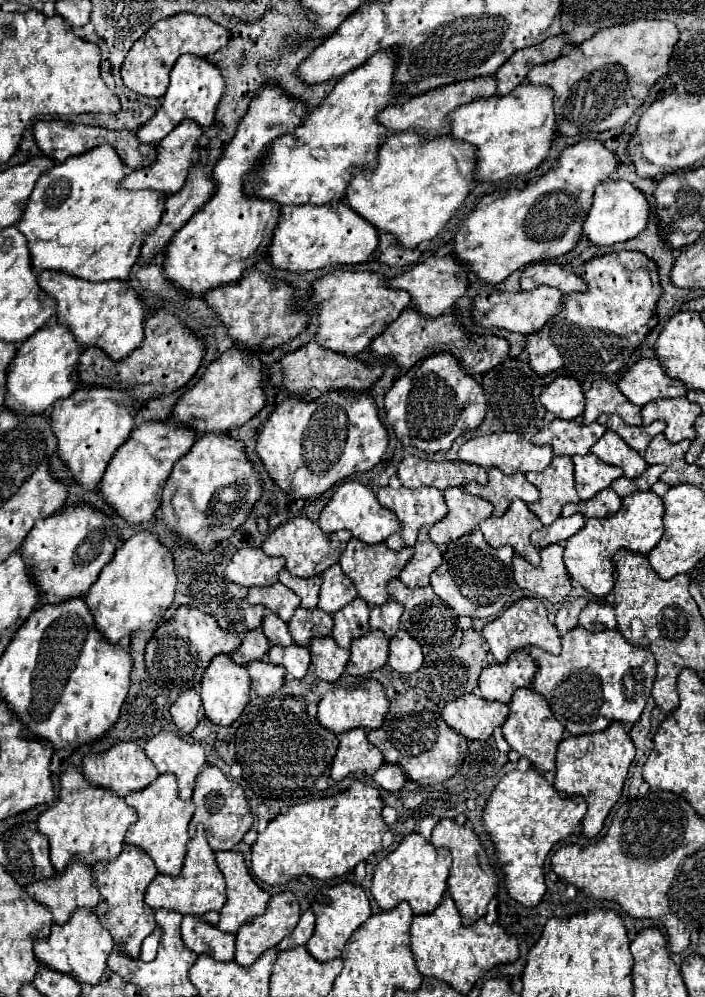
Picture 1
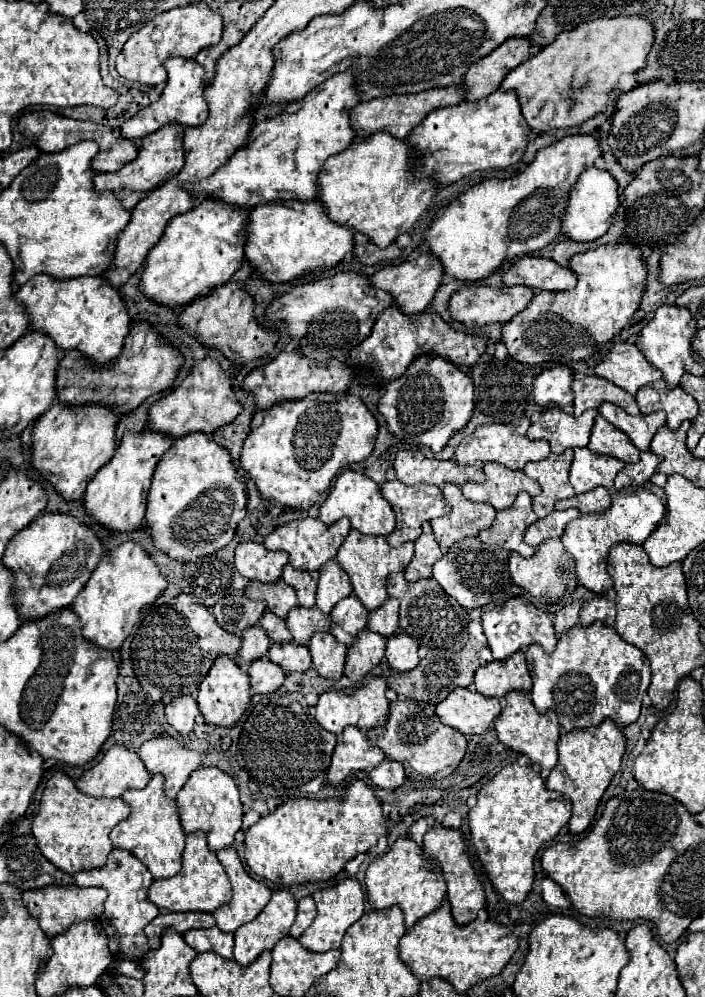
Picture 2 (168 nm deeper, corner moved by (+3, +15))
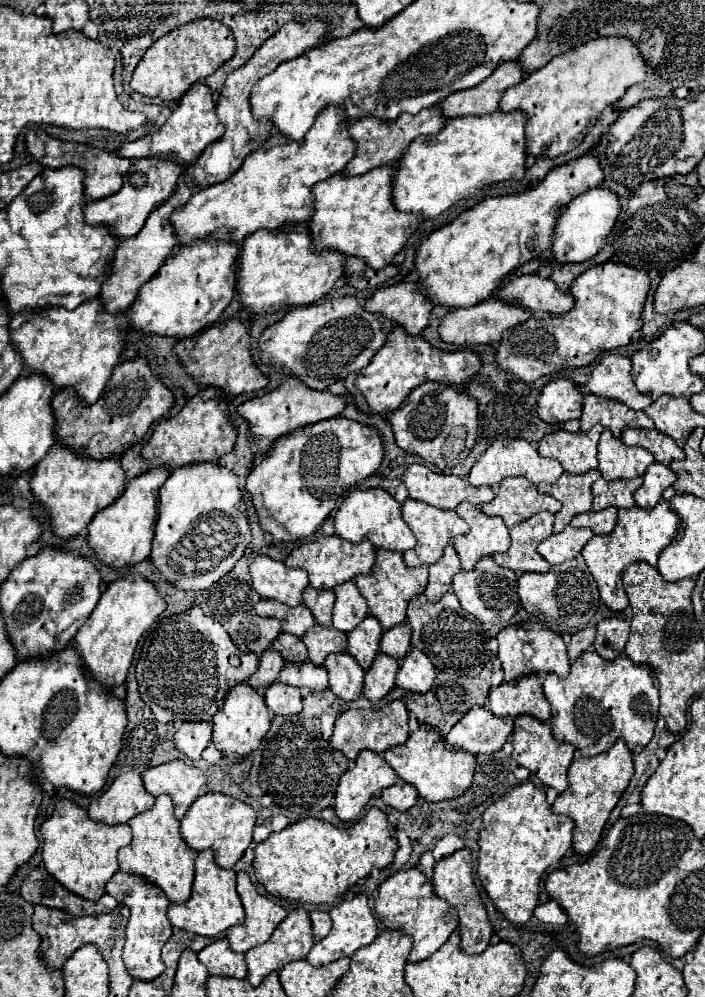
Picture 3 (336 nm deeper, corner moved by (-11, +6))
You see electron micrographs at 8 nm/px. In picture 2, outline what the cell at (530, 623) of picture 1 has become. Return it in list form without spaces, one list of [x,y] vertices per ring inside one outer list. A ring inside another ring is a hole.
[[[511,598],[503,606],[497,606],[493,610],[483,612],[481,622],[483,622],[483,632],[487,636],[487,642],[489,642],[489,648],[491,648],[495,660],[505,660],[511,654],[515,654],[515,652],[519,652],[531,644],[541,644],[541,648],[547,654],[551,654],[555,650],[557,638],[555,638],[551,618],[543,610],[531,606],[523,598]]]

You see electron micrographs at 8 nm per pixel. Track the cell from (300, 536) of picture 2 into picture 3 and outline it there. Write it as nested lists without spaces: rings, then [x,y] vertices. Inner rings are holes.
[[[337,535],[303,543],[303,545],[295,547],[283,559],[283,563],[287,567],[303,567],[309,573],[311,587],[315,587],[315,589],[333,589],[339,583],[355,579],[355,575],[359,575],[359,573],[369,573],[373,567],[373,561],[375,561],[375,549],[371,543],[367,543],[367,541],[351,543],[351,541],[345,541]]]

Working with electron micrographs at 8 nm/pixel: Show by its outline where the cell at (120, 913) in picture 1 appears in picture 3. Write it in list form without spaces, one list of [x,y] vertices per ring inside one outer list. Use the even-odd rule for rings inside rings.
[[[117,871],[107,881],[105,893],[115,897],[119,905],[127,905],[131,911],[125,927],[125,949],[123,949],[123,961],[129,969],[129,975],[133,979],[143,979],[143,981],[159,977],[165,971],[165,963],[161,961],[161,949],[173,933],[173,927],[169,925],[169,919],[165,915],[169,907],[167,897],[163,897],[161,889],[155,889],[155,885],[143,881],[143,877],[135,877],[133,873],[123,873],[123,871]]]

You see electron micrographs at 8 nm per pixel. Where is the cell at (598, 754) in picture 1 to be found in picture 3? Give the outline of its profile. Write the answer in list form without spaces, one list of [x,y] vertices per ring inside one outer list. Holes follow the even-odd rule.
[[[617,741],[611,749],[603,751],[597,757],[573,759],[567,775],[569,787],[557,797],[551,809],[555,809],[555,813],[565,813],[573,817],[575,821],[573,849],[577,853],[589,853],[595,849],[595,845],[601,839],[601,831],[609,819],[609,813],[621,799],[631,777],[633,777],[633,753],[631,749],[627,749],[625,741]]]

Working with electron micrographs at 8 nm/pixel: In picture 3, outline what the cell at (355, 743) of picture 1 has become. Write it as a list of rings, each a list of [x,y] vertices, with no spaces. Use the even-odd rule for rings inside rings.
[[[363,749],[351,767],[343,773],[335,793],[335,811],[341,821],[353,821],[359,817],[367,801],[381,793],[385,787],[391,787],[397,781],[395,771],[383,755]]]

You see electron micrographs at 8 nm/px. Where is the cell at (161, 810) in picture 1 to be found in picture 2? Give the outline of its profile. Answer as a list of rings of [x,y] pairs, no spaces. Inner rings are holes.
[[[151,776],[149,784],[145,788],[129,790],[121,798],[125,800],[125,804],[129,804],[131,812],[123,822],[119,822],[111,830],[113,848],[121,848],[121,850],[127,850],[133,856],[137,856],[149,868],[149,872],[153,874],[155,880],[175,876],[181,870],[185,832],[179,824],[175,800],[169,800],[163,792],[161,776]]]

